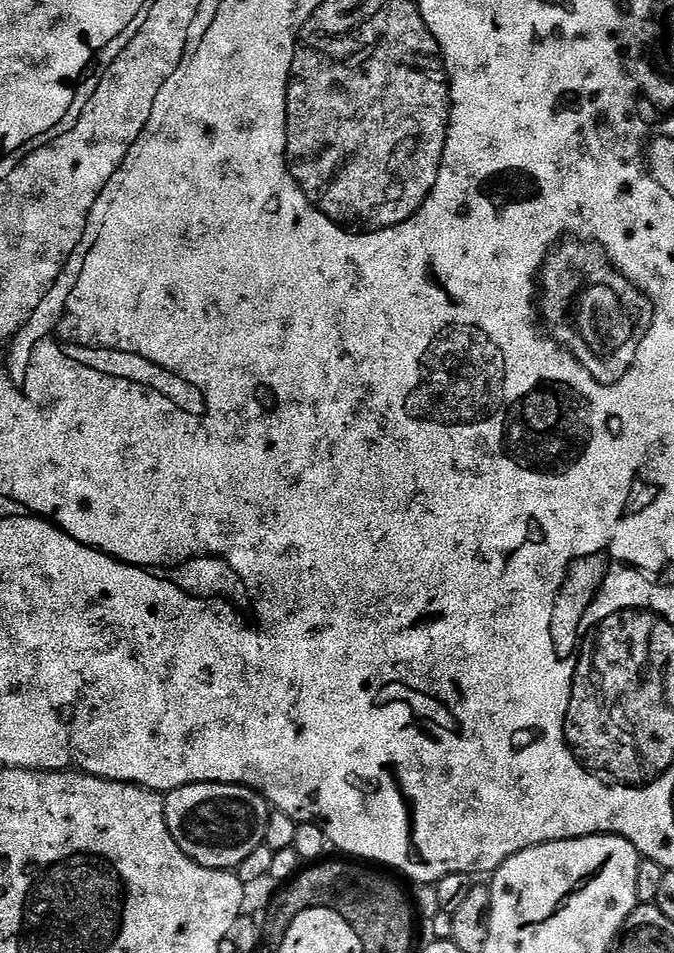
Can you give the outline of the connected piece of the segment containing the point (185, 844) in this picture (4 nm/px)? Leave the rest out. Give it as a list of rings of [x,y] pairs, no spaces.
[[[187,784],[164,796],[166,826],[180,849],[207,868],[239,869],[240,863],[266,838],[270,805],[243,784]]]

